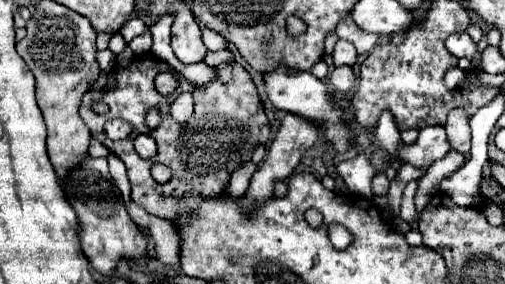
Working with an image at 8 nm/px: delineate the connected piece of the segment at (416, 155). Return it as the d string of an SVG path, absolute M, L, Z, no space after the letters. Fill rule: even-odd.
M425 127L425 131L419 131L419 137L415 143L407 145L403 143L397 149L397 155L401 155L401 159L405 159L405 163L411 163L413 167L427 171L427 167L445 157L445 153L449 151L449 143L447 143L447 135L443 127Z

